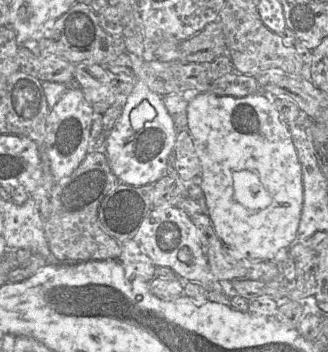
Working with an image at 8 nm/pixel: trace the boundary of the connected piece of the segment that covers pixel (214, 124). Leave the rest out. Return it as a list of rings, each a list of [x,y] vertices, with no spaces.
[[[208,92],[196,94],[188,103],[187,127],[183,130],[178,130],[174,153],[178,177],[183,182],[194,182],[201,185],[209,209],[209,217],[213,222],[215,232],[232,257],[272,261],[280,250],[290,247],[296,241],[304,202],[302,167],[289,127],[281,120],[279,112],[269,95],[256,93],[245,97],[233,97],[228,95],[215,95]]]

